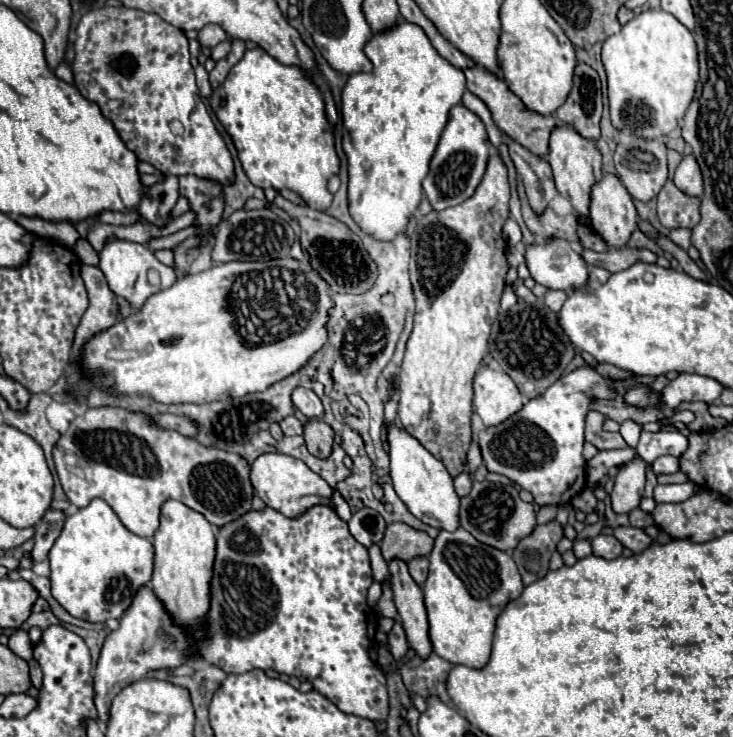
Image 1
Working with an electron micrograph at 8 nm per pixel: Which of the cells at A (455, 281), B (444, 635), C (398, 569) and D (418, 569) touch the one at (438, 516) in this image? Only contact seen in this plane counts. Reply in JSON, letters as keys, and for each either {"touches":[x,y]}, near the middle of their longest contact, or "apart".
{"A":{"touches":[425,448]},"B":{"touches":[450,531]},"C":"apart","D":"apart"}

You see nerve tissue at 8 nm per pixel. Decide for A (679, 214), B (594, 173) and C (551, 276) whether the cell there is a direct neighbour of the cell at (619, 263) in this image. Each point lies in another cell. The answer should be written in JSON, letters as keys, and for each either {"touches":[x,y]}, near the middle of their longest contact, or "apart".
{"A":"apart","B":"apart","C":{"touches":[584,259]}}

